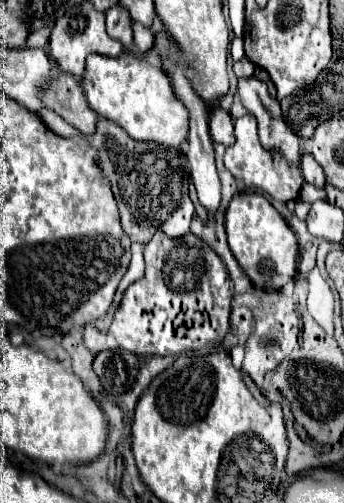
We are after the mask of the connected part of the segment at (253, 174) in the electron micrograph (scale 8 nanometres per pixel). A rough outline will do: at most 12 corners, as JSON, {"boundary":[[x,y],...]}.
{"boundary":[[252,114],[236,120],[224,166],[280,202],[300,196],[298,166],[262,148]]}

